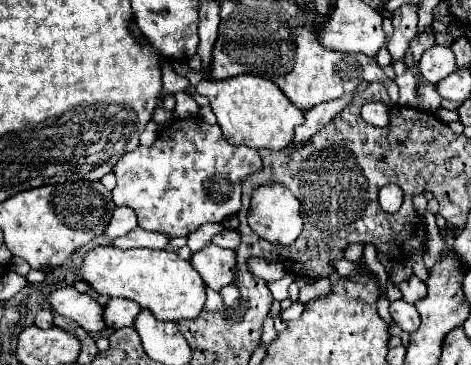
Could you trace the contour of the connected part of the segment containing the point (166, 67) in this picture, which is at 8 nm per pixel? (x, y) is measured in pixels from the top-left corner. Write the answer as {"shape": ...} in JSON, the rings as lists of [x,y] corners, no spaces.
{"shape":[[[161,61],[161,73],[163,73],[163,91],[165,93],[175,95],[175,93],[185,91],[189,87],[189,79],[177,75],[169,61]]]}

